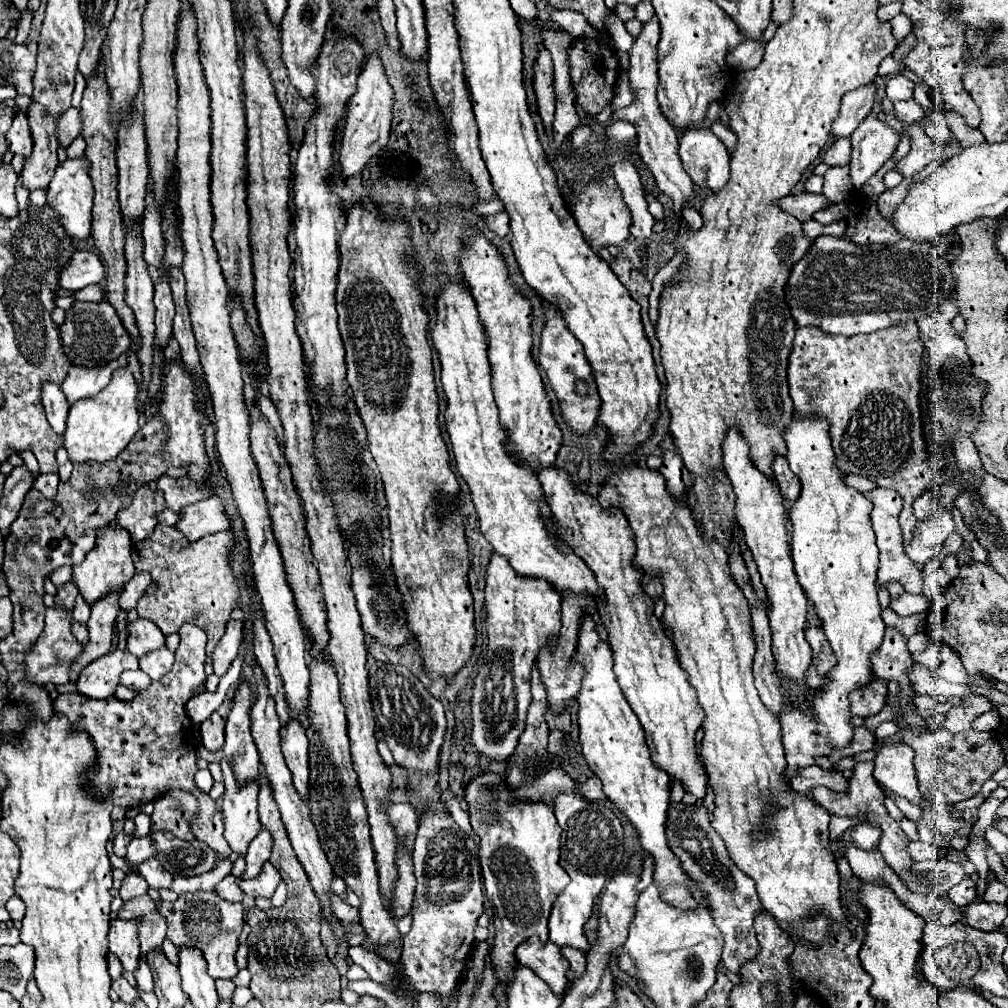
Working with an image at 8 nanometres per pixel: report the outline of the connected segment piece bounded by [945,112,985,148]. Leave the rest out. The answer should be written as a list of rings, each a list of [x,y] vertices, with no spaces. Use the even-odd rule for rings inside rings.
[[[947,112],[945,114],[945,120],[947,120],[947,126],[951,128],[951,132],[955,134],[955,140],[959,140],[959,144],[965,148],[969,144],[981,144],[985,142],[985,136],[979,132],[979,130],[973,130],[969,128],[961,116],[957,116],[955,112]]]

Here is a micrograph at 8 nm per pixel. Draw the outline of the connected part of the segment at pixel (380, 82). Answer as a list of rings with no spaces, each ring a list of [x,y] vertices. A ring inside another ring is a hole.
[[[373,54],[365,70],[359,74],[357,80],[357,92],[347,102],[347,116],[345,126],[341,134],[341,146],[337,156],[337,170],[343,178],[351,178],[359,174],[365,164],[385,146],[385,140],[389,140],[389,120],[391,120],[391,108],[393,108],[393,88],[389,86],[385,78],[385,68],[377,54]]]

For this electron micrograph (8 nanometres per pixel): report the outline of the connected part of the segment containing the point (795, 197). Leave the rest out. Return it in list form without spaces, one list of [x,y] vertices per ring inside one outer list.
[[[803,192],[803,194],[791,194],[789,198],[785,196],[785,200],[777,204],[779,208],[785,208],[785,212],[793,214],[797,220],[809,220],[817,210],[823,210],[829,202],[823,194]]]

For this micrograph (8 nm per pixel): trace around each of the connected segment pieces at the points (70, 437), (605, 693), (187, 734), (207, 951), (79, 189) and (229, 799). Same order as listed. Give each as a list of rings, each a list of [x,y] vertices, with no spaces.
[[[117,368],[111,382],[93,398],[79,400],[69,408],[67,428],[63,434],[63,448],[69,454],[71,462],[105,462],[115,458],[125,450],[129,440],[137,434],[139,428],[139,406],[137,406],[137,384],[129,368]]]
[[[591,618],[583,620],[581,636],[579,636],[579,650],[573,658],[575,662],[581,662],[585,666],[585,678],[581,682],[579,690],[579,742],[583,748],[583,756],[589,764],[589,768],[599,776],[603,782],[605,796],[621,810],[623,816],[631,822],[631,826],[637,830],[639,846],[647,856],[653,858],[653,880],[659,886],[661,898],[683,910],[697,910],[699,904],[691,896],[691,890],[687,888],[689,876],[681,868],[681,860],[673,854],[673,850],[667,844],[667,810],[669,810],[669,776],[659,772],[655,768],[649,748],[645,744],[643,728],[629,708],[629,702],[625,700],[615,674],[613,674],[613,652],[607,642],[599,640],[595,632],[595,622]]]
[[[183,624],[179,628],[181,644],[175,650],[175,662],[173,670],[167,672],[161,680],[151,682],[149,688],[139,690],[137,696],[131,702],[121,702],[117,698],[105,698],[105,700],[95,700],[87,698],[81,692],[67,692],[59,694],[57,700],[53,700],[53,712],[63,714],[69,724],[71,732],[87,732],[93,740],[93,746],[97,750],[97,766],[93,770],[87,770],[85,778],[89,784],[91,794],[97,794],[97,798],[113,800],[115,806],[121,808],[135,808],[156,800],[161,794],[178,788],[191,792],[193,796],[201,796],[201,792],[195,786],[195,772],[197,772],[197,750],[193,742],[193,722],[187,716],[185,704],[191,698],[193,690],[205,680],[203,664],[205,664],[205,644],[207,644],[207,634],[197,628],[195,624]]]
[[[197,890],[197,892],[179,894],[175,902],[161,902],[159,914],[167,922],[165,938],[171,940],[177,948],[189,946],[201,950],[211,978],[215,980],[233,978],[239,972],[235,966],[235,952],[237,952],[237,938],[245,924],[241,904],[223,900],[215,890]]]
[[[83,158],[65,160],[55,168],[55,174],[47,186],[47,206],[55,210],[59,224],[65,228],[67,236],[75,240],[85,240],[91,236],[89,228],[89,208],[93,202],[93,184],[89,184],[89,162]]]
[[[221,764],[221,770],[225,778],[225,794],[223,794],[225,840],[233,852],[245,856],[247,846],[261,832],[257,812],[259,784],[247,784],[245,788],[237,788],[233,772],[229,772],[229,764]]]

